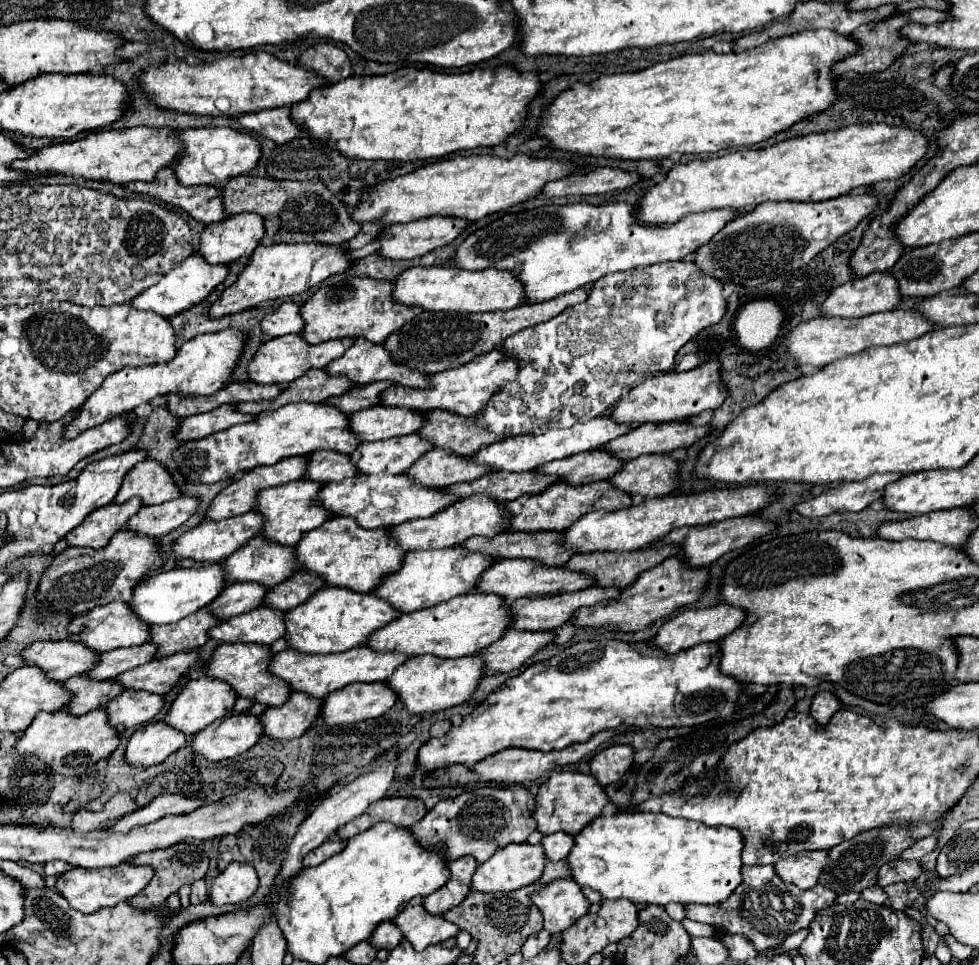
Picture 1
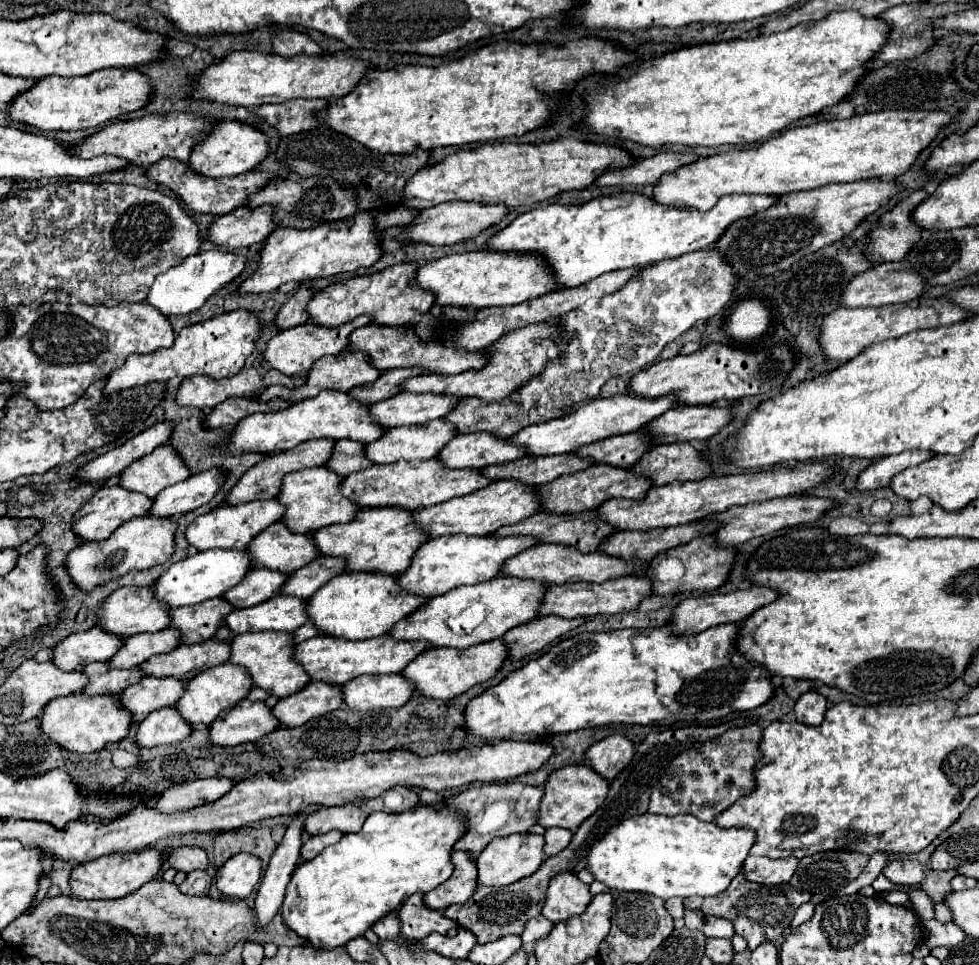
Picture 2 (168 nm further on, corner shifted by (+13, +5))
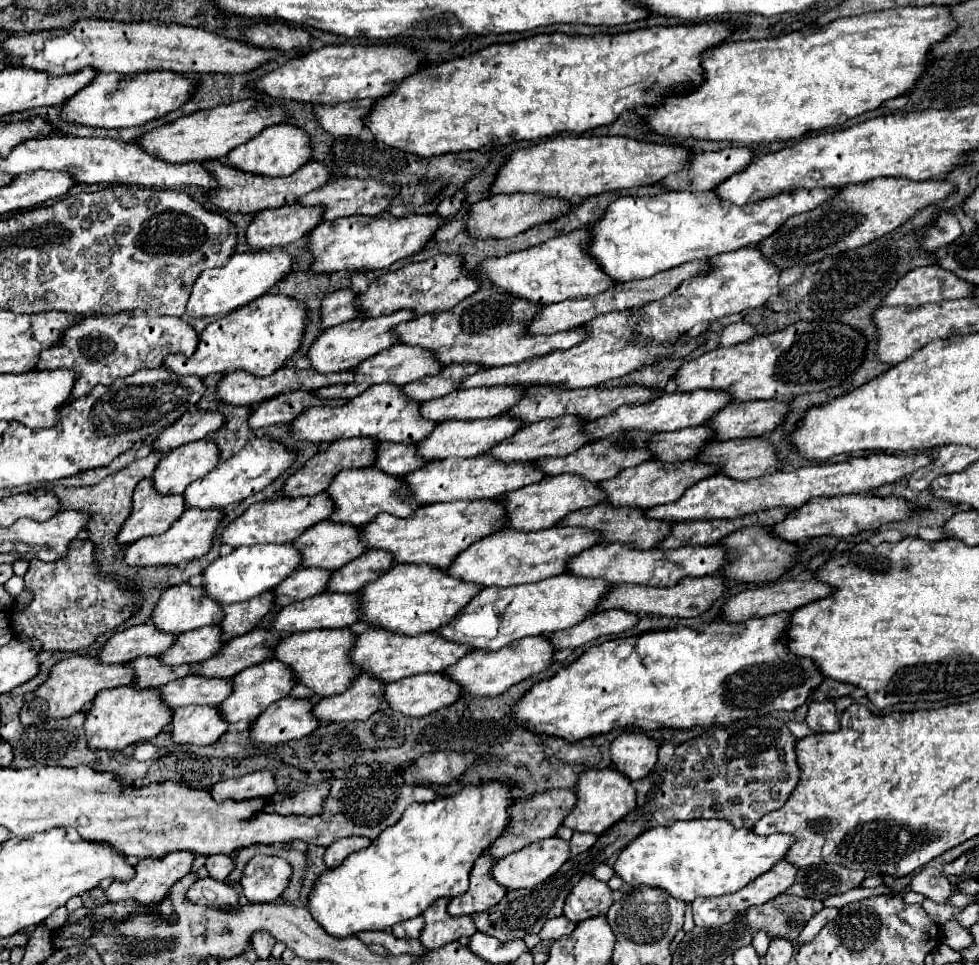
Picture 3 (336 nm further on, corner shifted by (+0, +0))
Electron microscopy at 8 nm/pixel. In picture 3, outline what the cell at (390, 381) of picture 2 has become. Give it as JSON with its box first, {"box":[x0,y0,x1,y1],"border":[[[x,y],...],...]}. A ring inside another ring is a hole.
{"box":[402,366,480,402],"border":[[[444,366],[438,374],[434,376],[424,376],[416,382],[410,382],[406,386],[402,386],[402,392],[406,398],[416,400],[416,402],[424,402],[424,400],[434,400],[440,396],[446,396],[450,392],[456,390],[456,382],[460,382],[464,376],[474,374],[476,370],[480,370],[480,366]]]}

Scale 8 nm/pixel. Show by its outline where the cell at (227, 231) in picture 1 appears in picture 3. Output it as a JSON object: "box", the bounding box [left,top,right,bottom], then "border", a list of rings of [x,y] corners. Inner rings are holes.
{"box":[246,204,322,250],"border":[[[298,204],[260,210],[258,214],[254,214],[246,230],[246,242],[254,250],[288,246],[308,234],[308,230],[312,230],[320,222],[320,214],[322,208],[318,206],[308,208]]]}

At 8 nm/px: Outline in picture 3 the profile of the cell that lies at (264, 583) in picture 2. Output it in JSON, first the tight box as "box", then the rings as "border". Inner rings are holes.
{"box":[274,568,330,608],"border":[[[316,568],[294,570],[286,580],[274,588],[274,608],[284,608],[292,602],[322,594],[326,590],[330,572]]]}

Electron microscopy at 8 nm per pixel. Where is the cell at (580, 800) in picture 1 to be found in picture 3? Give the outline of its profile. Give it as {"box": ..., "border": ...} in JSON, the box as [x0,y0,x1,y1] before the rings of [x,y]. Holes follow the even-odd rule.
{"box":[564,768,636,834],"border":[[[604,768],[604,770],[584,770],[576,782],[576,804],[572,812],[566,816],[564,826],[576,830],[576,832],[592,832],[592,834],[602,834],[606,828],[602,826],[612,826],[612,822],[618,822],[632,810],[636,804],[636,792],[630,784],[628,778],[624,778],[618,770],[614,768]]]}

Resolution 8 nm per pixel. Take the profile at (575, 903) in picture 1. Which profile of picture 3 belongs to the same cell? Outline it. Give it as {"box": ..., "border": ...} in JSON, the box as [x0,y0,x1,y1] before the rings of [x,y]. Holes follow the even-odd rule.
{"box":[564,874,612,924],"border":[[[592,874],[584,876],[568,894],[564,916],[574,924],[608,912],[612,906],[612,892],[606,882],[596,880]]]}

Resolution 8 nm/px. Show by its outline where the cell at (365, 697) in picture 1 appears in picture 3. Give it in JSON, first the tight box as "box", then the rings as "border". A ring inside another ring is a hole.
{"box":[382,674,460,716],"border":[[[416,674],[384,686],[382,708],[392,708],[406,716],[428,716],[460,696],[460,686],[442,674]]]}

